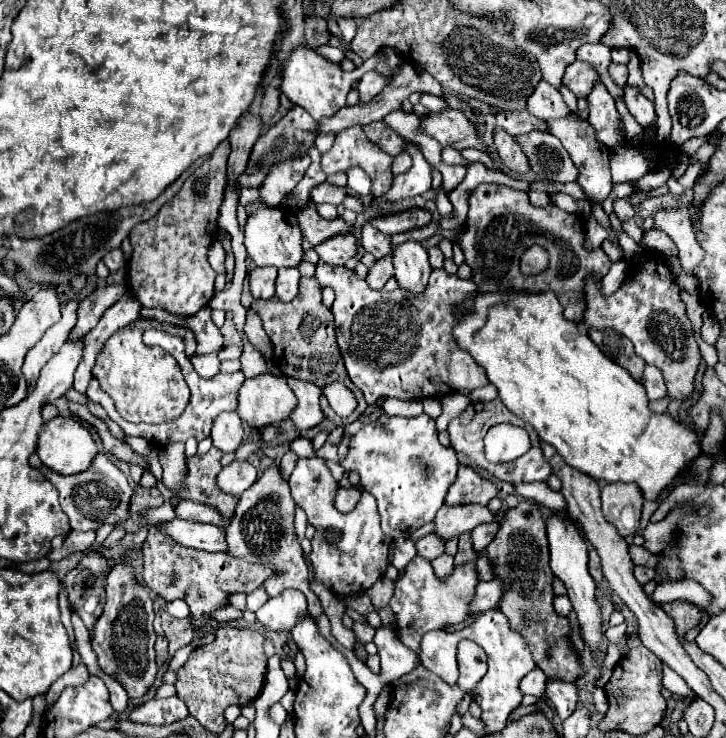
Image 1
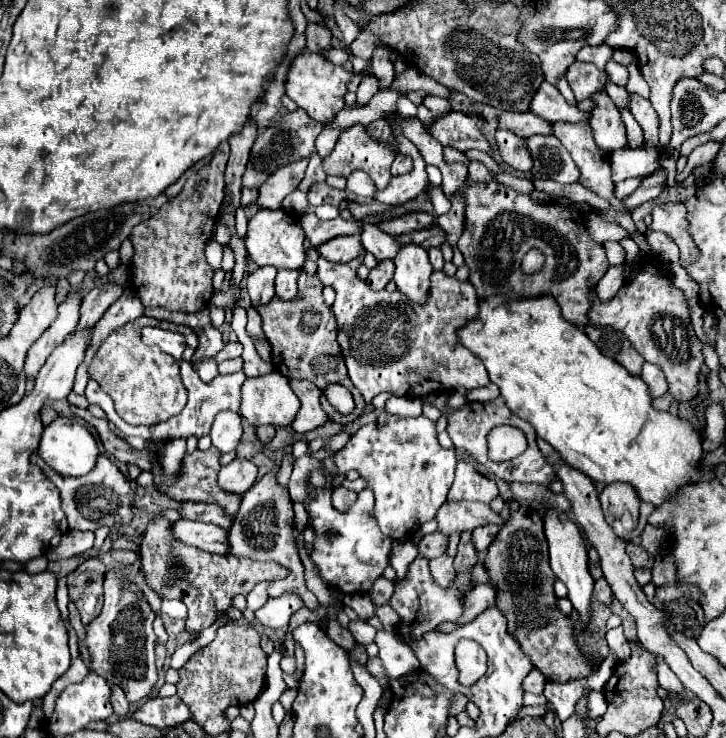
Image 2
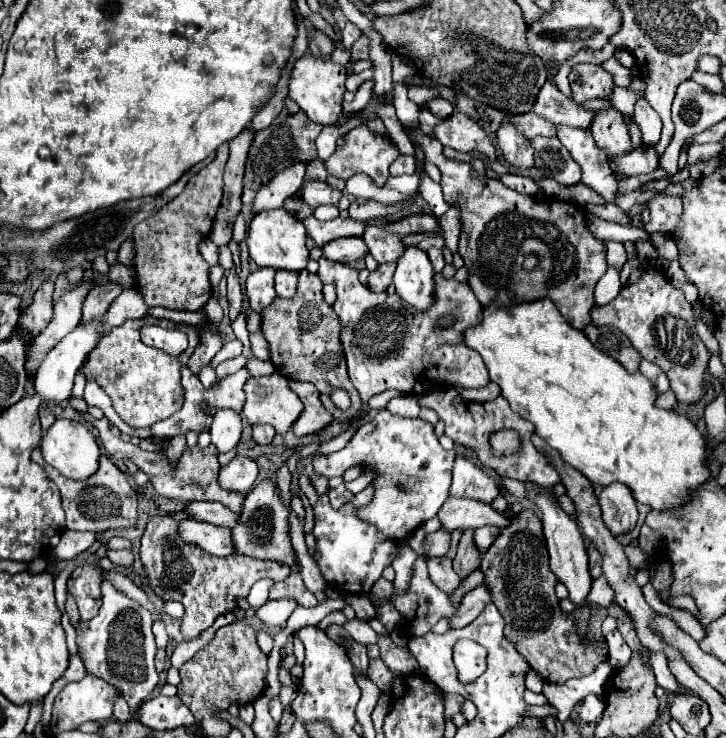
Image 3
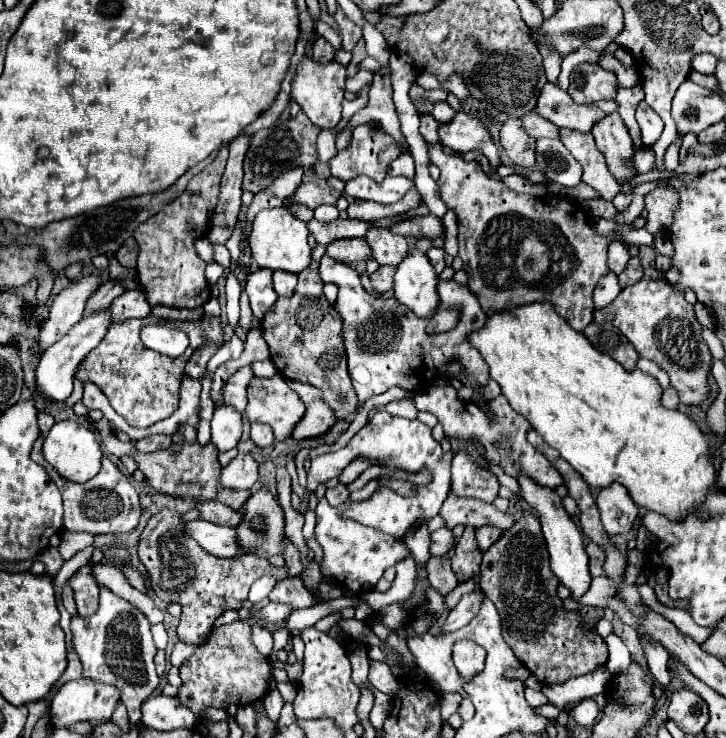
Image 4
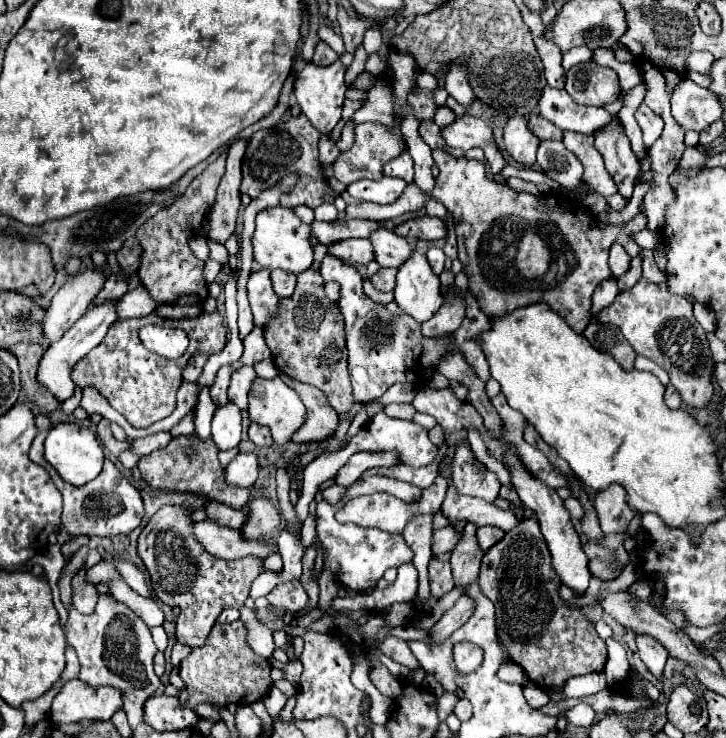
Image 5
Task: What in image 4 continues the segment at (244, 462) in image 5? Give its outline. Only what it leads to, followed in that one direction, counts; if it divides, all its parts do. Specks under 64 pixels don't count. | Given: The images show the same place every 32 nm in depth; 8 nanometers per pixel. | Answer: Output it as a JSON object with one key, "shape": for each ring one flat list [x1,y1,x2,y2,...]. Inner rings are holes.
{"shape":[[238,454,228,466,222,468,220,482,224,488,250,490,258,480,258,462,248,454]]}

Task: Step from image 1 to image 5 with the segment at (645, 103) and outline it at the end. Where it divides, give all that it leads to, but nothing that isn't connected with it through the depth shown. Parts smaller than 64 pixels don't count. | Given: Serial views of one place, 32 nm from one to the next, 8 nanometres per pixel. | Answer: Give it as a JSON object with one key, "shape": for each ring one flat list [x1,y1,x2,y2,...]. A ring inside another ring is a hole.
{"shape":[[642,102,642,104,638,106,638,110,636,110,636,122,638,122,640,128,642,128,646,148,650,148,650,146,660,138,660,132,662,132,662,128,664,128,662,118,656,116,656,114]]}

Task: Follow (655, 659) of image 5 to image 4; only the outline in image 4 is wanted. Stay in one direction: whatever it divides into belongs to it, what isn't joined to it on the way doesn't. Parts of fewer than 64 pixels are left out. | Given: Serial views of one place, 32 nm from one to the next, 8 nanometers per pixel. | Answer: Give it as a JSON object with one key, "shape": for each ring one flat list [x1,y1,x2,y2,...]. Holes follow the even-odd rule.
{"shape":[[642,644,644,648,644,656,646,656,646,662,648,662,648,670,654,674,654,678,658,680,660,686,668,688,672,686,670,682,670,672,668,672,668,652,664,652,662,646,648,646,648,644]]}

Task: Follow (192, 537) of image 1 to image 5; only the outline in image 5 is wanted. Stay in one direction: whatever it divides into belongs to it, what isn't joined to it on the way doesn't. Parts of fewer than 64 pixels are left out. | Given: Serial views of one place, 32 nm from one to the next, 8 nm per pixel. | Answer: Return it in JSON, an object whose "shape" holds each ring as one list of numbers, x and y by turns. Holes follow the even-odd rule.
{"shape":[[210,520,194,522,192,528,194,528,196,540,216,558,222,558,222,560,236,560,244,556,266,558,270,554,270,548,266,544,248,544,238,530,220,526,216,522,210,522]]}

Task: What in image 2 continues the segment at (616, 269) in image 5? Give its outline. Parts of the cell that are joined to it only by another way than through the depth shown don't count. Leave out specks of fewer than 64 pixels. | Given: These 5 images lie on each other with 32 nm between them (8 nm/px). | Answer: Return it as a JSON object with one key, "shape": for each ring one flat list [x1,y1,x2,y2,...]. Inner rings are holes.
{"shape":[[604,242,602,246,606,250,610,264,622,264,624,262,624,248,618,242]]}

